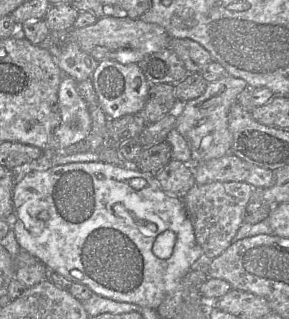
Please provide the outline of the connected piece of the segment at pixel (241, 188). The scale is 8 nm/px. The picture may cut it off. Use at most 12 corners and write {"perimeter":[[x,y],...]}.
{"perimeter":[[195,184],[181,199],[203,258],[231,245],[254,188]]}

